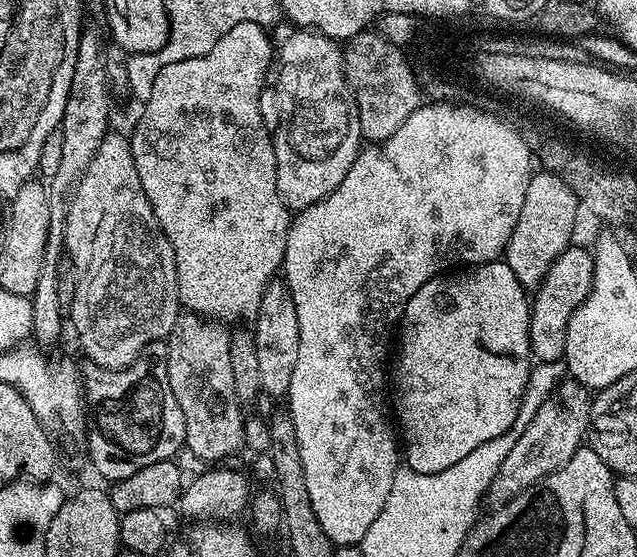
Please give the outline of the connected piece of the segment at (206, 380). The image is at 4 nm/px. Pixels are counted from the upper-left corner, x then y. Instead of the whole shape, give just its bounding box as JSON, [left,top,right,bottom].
[164,311,244,463]

